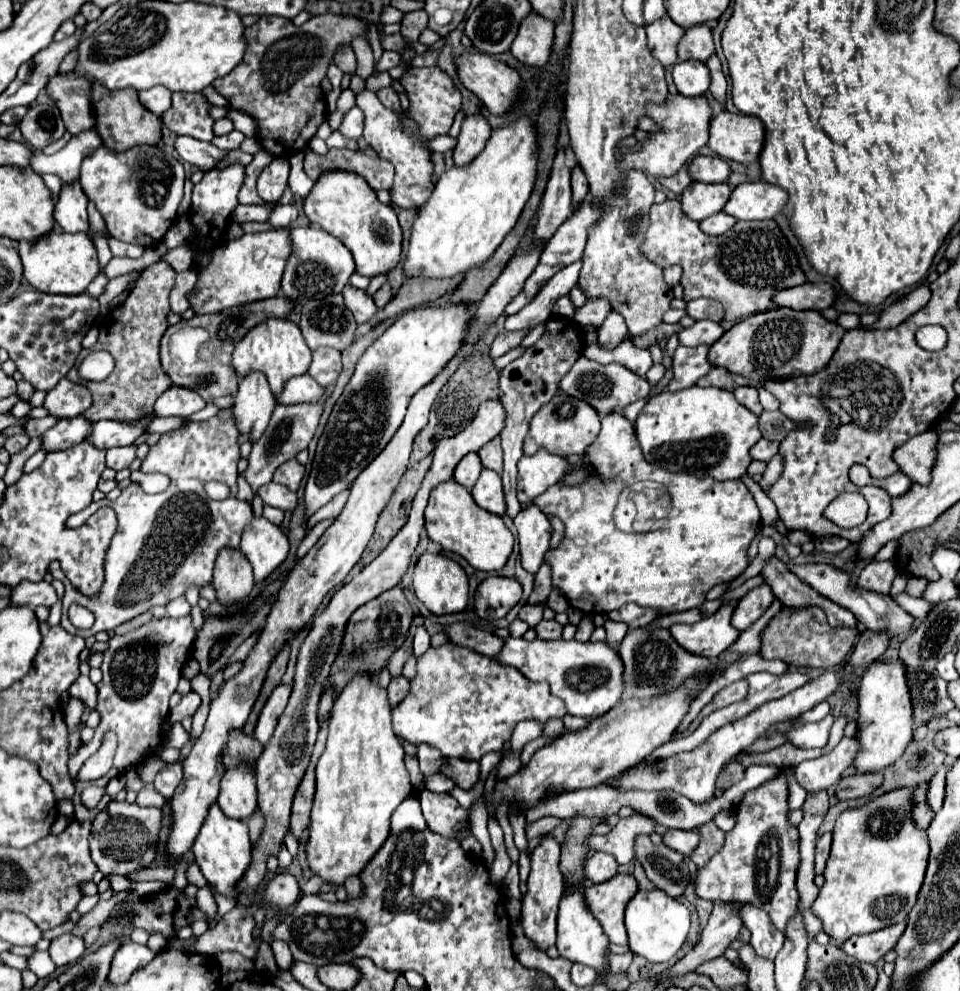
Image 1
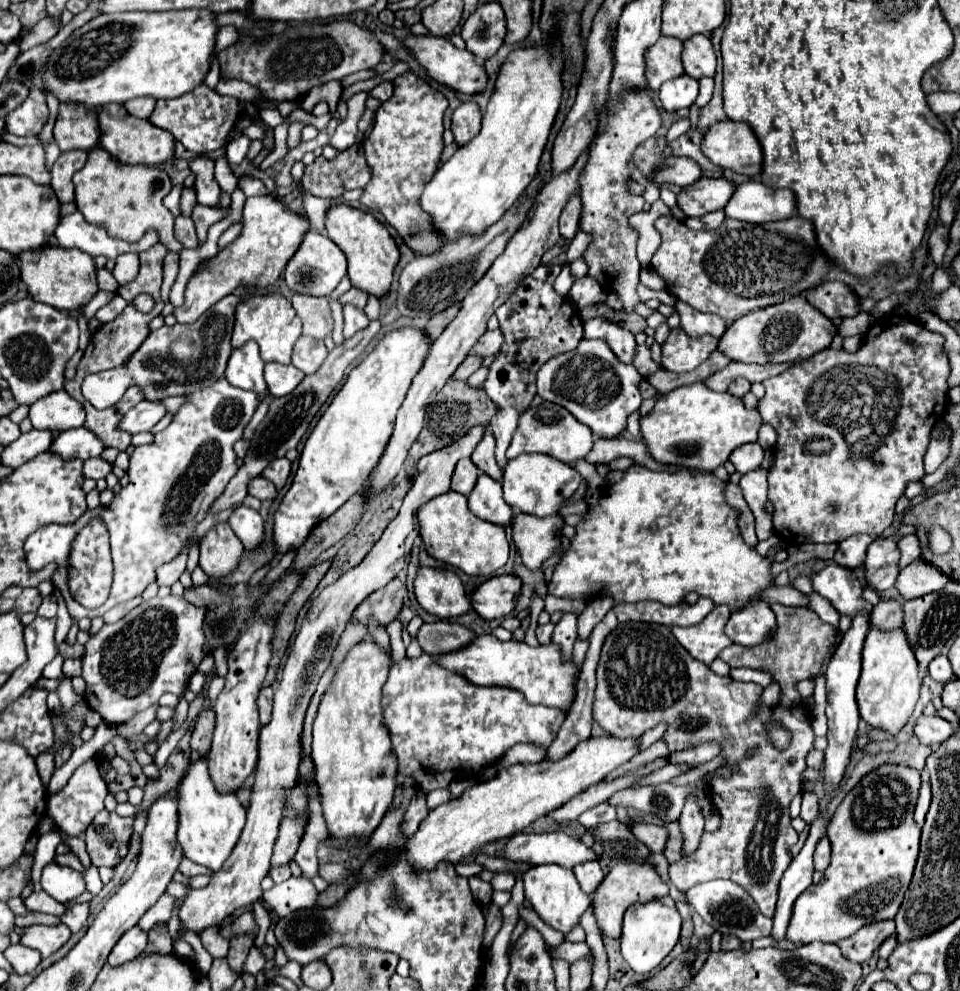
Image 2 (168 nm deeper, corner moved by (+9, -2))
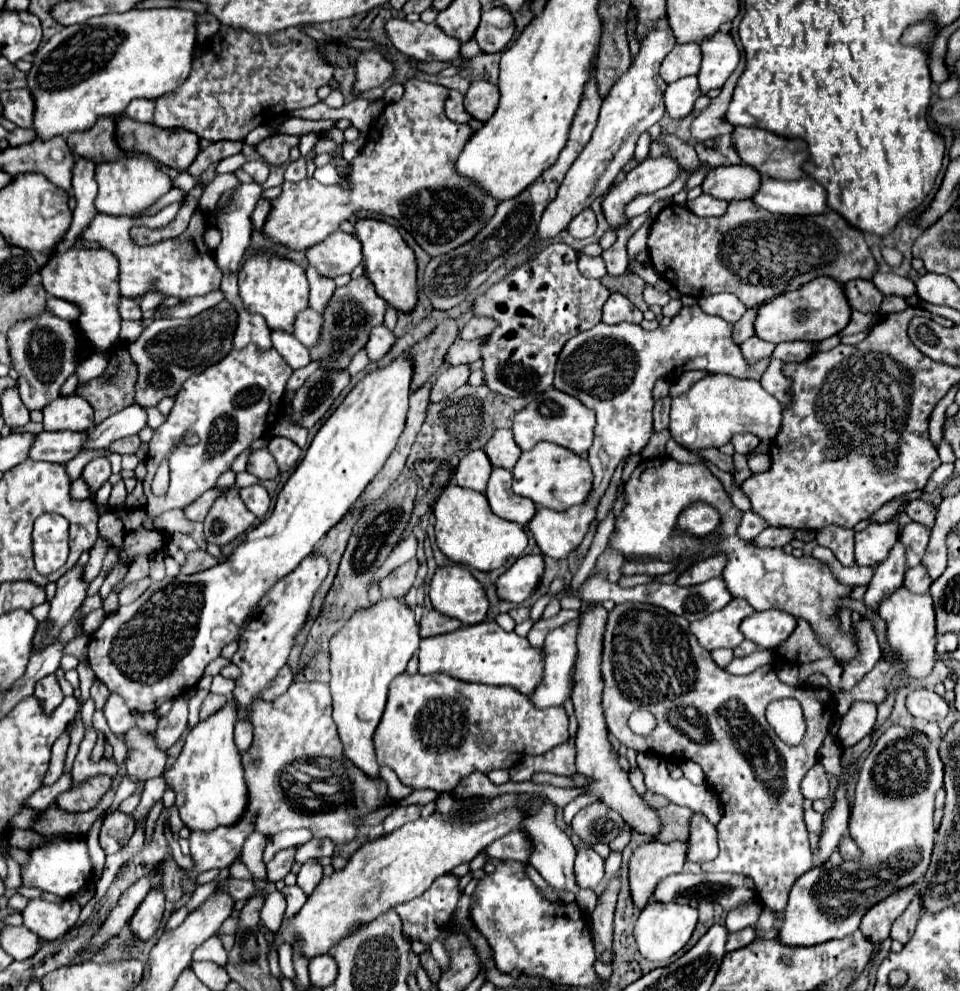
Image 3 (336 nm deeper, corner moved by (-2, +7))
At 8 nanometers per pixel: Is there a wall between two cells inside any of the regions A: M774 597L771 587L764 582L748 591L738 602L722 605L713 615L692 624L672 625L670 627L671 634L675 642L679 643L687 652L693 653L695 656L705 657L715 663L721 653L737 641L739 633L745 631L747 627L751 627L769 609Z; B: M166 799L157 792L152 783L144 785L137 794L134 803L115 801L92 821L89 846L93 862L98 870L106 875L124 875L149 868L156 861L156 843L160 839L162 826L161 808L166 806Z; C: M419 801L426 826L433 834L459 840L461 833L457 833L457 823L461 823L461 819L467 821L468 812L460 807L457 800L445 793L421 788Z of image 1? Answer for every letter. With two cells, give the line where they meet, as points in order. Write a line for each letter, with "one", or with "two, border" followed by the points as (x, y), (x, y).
A: two, border (735, 603), (730, 623), (740, 631)
B: two, border (134, 803), (139, 806), (156, 806), (160, 808)
C: one

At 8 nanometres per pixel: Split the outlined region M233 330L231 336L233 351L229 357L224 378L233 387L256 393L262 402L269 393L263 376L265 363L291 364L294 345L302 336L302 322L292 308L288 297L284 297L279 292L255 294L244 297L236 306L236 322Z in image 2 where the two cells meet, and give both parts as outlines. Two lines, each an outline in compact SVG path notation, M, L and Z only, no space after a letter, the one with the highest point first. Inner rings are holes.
M279 292L269 294L255 294L244 297L236 306L236 322L232 332L232 349L240 349L249 340L254 340L259 346L260 358L264 364L280 362L290 365L292 352L298 338L302 336L302 322L292 308L291 300Z
M249 340L240 349L234 349L228 360L224 378L229 385L244 391L252 391L262 402L268 397L269 389L263 376L264 360L260 358L259 346Z

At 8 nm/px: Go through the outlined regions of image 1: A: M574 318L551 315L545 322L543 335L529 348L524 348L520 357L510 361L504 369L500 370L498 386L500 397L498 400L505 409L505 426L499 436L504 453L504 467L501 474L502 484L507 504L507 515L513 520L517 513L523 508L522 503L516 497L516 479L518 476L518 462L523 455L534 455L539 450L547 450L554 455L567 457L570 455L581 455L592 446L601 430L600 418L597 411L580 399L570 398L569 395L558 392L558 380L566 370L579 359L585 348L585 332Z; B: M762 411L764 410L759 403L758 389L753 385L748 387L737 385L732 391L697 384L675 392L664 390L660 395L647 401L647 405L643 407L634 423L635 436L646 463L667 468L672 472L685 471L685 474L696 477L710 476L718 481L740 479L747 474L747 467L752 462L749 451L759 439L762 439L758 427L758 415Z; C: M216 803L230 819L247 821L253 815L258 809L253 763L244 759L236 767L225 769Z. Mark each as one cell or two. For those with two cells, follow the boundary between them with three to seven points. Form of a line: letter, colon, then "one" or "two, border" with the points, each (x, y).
A: two, border (557, 391), (530, 419), (523, 439), (522, 450), (524, 453)
B: two, border (732, 391), (734, 398), (757, 416)
C: one

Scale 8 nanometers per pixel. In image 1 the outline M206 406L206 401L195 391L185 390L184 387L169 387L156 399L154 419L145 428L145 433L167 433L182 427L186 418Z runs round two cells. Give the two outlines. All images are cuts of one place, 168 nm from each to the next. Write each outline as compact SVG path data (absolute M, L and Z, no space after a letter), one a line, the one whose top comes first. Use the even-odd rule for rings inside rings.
M169 387L156 399L154 418L187 418L206 406L206 401L195 391L184 387Z
M154 418L151 423L145 428L145 433L167 433L182 427L186 423L186 418Z

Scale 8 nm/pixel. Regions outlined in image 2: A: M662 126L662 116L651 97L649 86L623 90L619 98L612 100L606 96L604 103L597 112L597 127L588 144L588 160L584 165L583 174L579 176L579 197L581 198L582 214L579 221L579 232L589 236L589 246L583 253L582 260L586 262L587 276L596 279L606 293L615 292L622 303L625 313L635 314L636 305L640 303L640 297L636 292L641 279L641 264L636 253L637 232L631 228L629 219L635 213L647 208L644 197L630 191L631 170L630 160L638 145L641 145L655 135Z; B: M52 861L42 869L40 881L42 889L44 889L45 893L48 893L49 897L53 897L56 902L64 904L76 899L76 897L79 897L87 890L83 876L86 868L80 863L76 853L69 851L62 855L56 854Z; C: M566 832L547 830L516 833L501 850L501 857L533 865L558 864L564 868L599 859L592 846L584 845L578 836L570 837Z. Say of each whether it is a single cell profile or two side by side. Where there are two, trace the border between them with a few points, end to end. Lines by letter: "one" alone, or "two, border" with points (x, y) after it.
A: one
B: two, border (53, 862), (70, 866), (82, 875)
C: one

